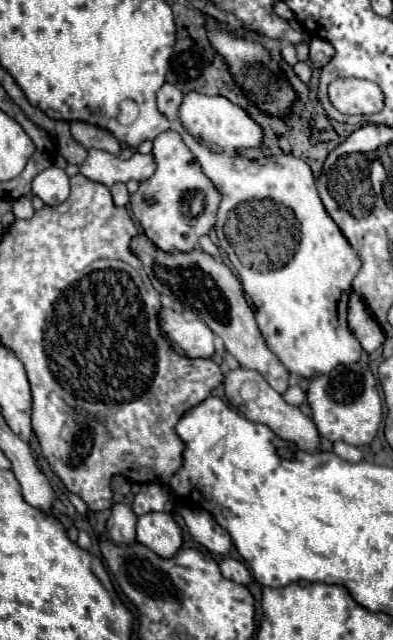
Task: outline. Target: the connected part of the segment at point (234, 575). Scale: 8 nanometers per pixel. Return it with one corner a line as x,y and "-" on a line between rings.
223,558
221,564
219,564
219,568
221,568
221,574
227,580
231,580
235,584
241,584
241,586
251,584
251,572
247,570
247,566
243,562
237,562
233,558

